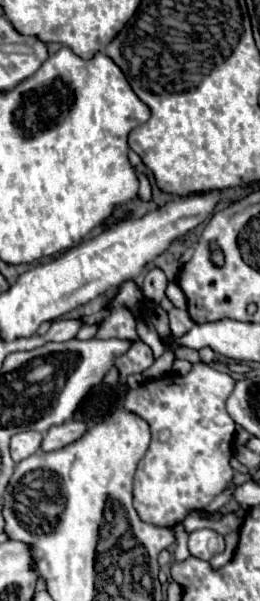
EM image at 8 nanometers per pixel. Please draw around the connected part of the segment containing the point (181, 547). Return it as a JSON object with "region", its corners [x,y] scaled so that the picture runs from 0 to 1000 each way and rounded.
{"region":[[[696,872],[673,875],[673,889],[681,889],[681,922],[688,925],[719,922],[719,928],[727,928],[727,918],[719,918],[719,889],[712,889],[712,882],[704,882]]]}

